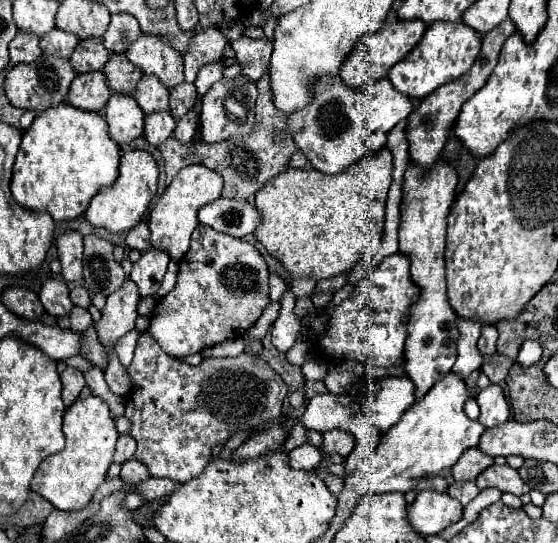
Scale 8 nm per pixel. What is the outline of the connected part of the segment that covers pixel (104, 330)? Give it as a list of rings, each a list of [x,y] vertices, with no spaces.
[[[127,280],[127,284],[123,284],[115,294],[107,298],[107,304],[101,310],[101,318],[95,322],[97,338],[105,348],[107,356],[115,348],[115,342],[125,332],[135,328],[137,302],[139,302],[139,292],[131,280]]]

